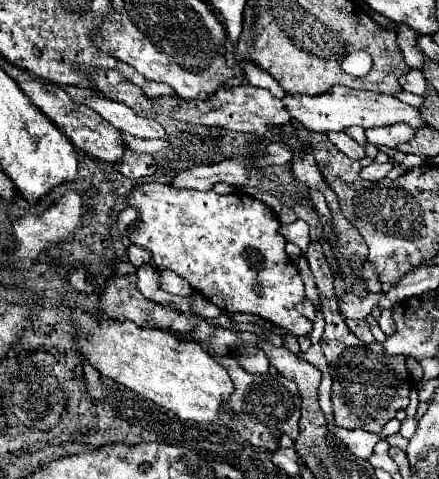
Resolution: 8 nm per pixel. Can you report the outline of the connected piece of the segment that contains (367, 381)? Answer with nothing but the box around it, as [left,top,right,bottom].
[308,242,412,434]

